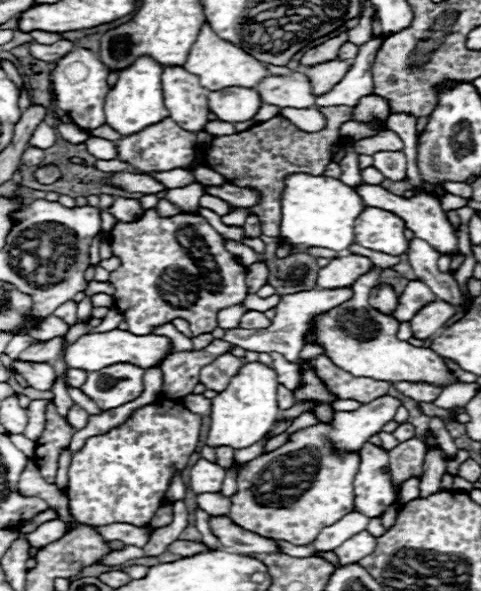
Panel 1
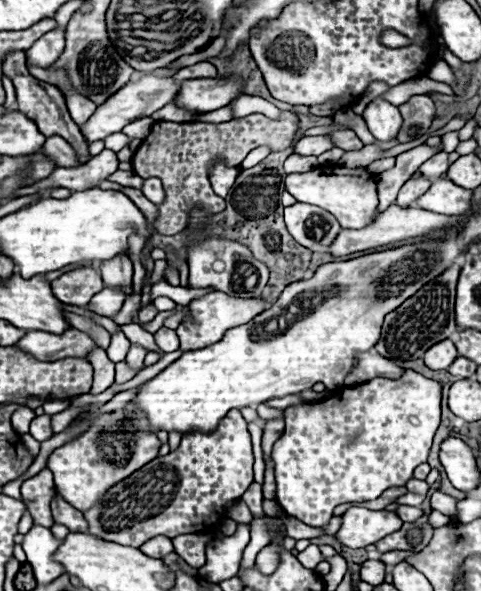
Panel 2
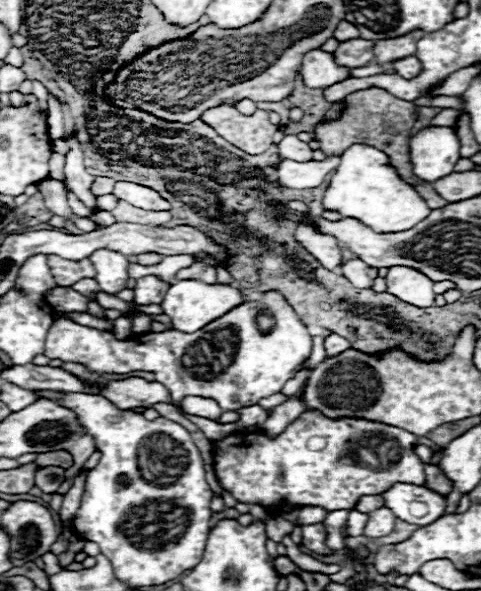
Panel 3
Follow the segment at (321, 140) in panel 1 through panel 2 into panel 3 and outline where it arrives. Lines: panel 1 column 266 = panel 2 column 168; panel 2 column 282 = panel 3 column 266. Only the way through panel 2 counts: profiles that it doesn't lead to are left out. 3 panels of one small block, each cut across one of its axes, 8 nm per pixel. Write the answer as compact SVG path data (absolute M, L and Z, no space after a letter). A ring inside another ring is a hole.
M216 106L206 110L202 120L246 154L262 154L268 150L272 136L278 132L278 126L268 120L266 110L256 110L252 116L244 116L234 106Z

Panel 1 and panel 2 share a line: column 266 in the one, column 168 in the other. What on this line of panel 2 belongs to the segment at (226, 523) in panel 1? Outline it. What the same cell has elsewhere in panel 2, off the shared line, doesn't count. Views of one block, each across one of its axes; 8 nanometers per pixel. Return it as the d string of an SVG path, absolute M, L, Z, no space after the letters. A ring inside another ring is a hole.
M156 536L156 538L148 540L148 542L144 542L144 544L140 546L140 550L142 550L146 556L150 556L150 558L164 558L166 554L174 552L174 546L172 546L172 540L170 540L170 538Z

